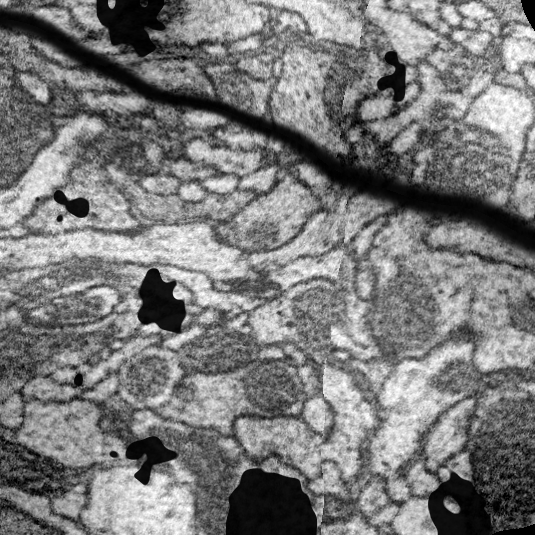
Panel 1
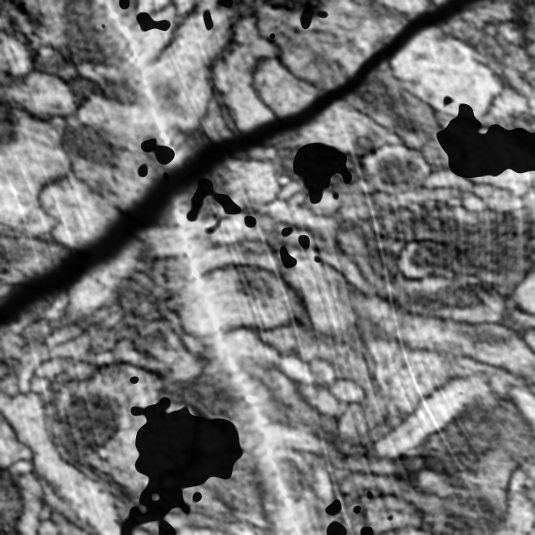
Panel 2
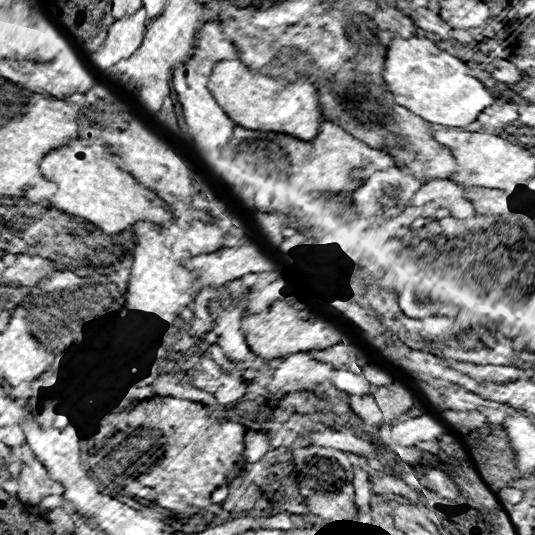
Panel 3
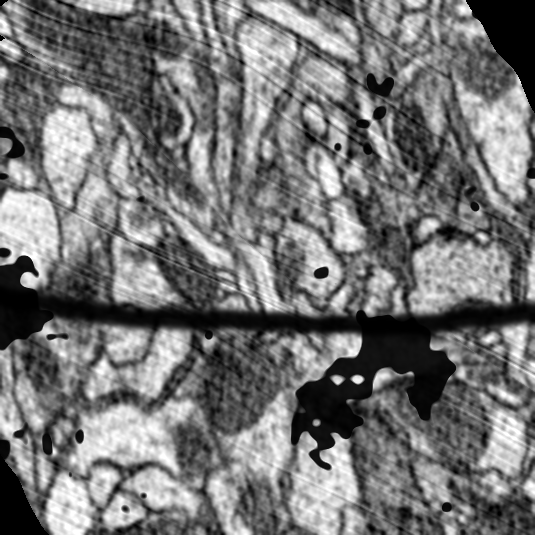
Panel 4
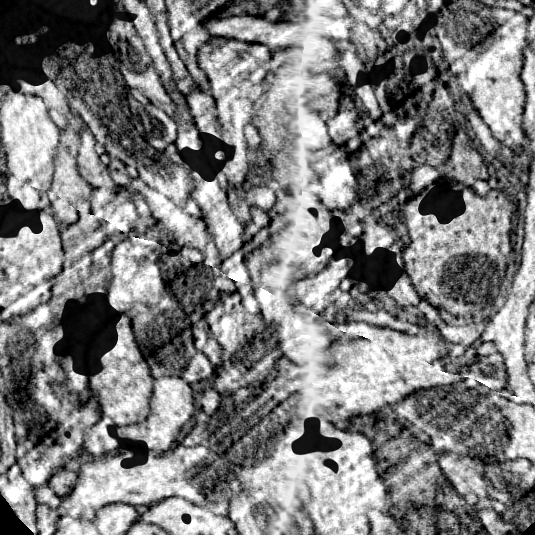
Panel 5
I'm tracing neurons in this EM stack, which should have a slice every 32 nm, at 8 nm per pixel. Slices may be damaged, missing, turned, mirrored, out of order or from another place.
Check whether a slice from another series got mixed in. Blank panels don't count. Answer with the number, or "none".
none

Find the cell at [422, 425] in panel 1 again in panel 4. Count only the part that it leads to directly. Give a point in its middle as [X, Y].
[180, 435]

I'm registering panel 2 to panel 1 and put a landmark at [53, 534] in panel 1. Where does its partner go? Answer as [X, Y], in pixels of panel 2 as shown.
[531, 78]

